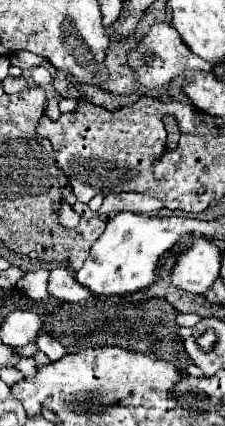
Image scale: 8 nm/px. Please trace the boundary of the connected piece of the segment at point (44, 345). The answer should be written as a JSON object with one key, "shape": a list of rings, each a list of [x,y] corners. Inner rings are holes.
{"shape":[[[41,332],[38,336],[37,346],[51,361],[58,360],[66,354],[65,348],[46,332]]]}

